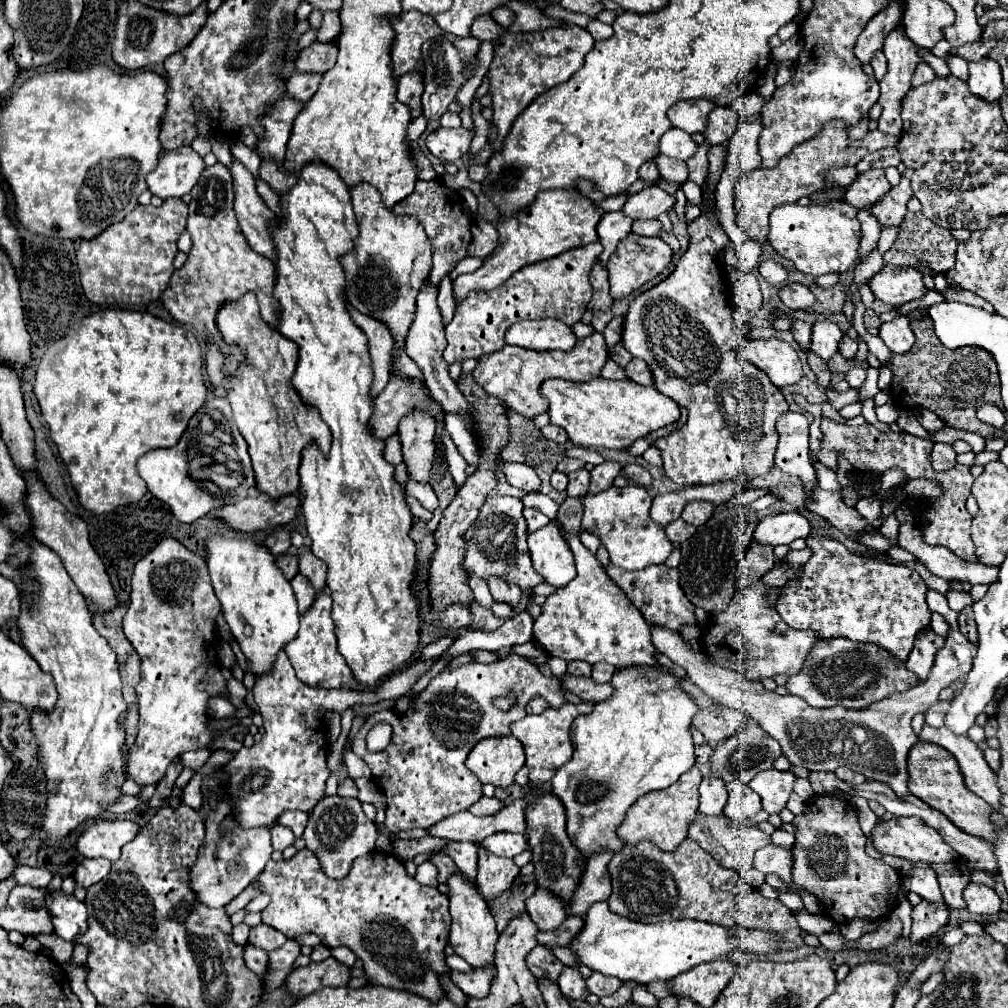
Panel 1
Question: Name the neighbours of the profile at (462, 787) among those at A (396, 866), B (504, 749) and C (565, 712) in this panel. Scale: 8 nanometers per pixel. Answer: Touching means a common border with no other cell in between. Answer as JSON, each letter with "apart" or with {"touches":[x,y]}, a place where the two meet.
{"A":"apart","B":{"touches":[470,751]},"C":{"touches":[515,721]}}

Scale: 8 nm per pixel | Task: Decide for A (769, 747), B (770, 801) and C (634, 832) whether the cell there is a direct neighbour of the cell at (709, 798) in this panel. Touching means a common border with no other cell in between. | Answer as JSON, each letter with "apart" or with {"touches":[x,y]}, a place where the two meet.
{"A":{"touches":[720,777]},"B":"apart","C":{"touches":[699,795]}}

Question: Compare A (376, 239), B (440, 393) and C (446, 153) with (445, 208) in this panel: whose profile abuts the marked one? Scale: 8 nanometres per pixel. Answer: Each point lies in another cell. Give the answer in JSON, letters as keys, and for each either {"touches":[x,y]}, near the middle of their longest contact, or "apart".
{"A":{"touches":[424,231]},"B":{"touches":[432,282]},"C":"apart"}

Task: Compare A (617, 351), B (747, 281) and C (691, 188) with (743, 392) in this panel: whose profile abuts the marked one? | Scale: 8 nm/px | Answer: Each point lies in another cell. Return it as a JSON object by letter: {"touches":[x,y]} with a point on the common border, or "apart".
{"A":{"touches":[626,349]},"B":{"touches":[729,295]},"C":{"touches":[701,195]}}

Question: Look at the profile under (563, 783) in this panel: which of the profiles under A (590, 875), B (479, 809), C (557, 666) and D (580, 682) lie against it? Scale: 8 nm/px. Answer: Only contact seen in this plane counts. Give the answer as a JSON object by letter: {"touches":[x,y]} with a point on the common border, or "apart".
{"A":{"touches":[601,851]},"B":"apart","C":"apart","D":{"touches":[609,697]}}

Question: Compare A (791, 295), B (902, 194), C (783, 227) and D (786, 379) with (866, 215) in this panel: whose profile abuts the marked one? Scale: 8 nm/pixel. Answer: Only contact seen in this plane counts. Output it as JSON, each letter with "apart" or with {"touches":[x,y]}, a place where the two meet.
{"A":"apart","B":{"touches":[875,216]},"C":{"touches":[861,233]},"D":"apart"}

